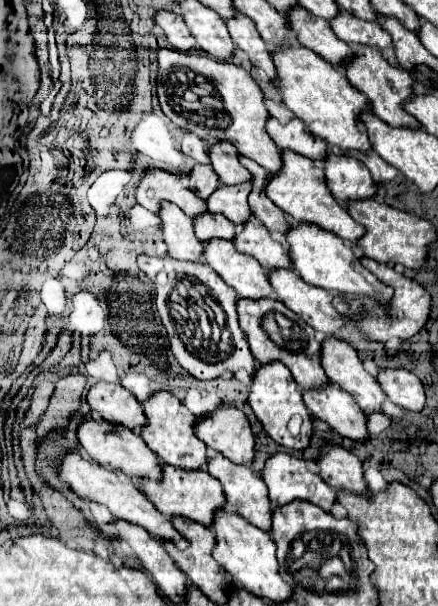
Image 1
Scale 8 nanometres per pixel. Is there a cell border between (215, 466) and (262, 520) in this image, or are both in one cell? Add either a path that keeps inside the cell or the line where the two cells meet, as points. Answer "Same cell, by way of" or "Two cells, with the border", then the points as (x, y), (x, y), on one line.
Same cell, by way of (242, 486)

